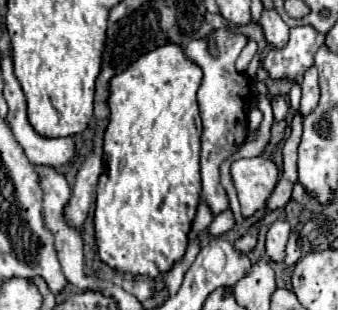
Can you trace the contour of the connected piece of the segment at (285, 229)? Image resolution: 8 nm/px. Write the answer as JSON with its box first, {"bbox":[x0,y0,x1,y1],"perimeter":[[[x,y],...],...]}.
{"bbox":[267,220,291,262],"perimeter":[[[277,220],[269,232],[267,232],[267,256],[273,262],[283,262],[285,260],[285,244],[291,236],[291,226],[285,220]]]}

